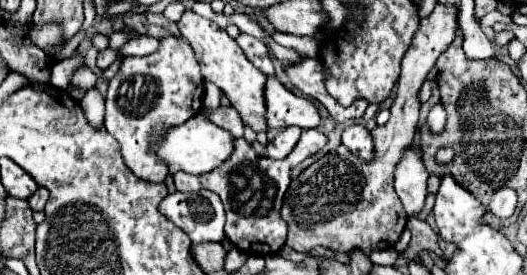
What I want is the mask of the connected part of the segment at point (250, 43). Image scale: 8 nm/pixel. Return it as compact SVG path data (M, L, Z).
M240 33L238 39L236 39L236 43L242 47L244 55L248 57L248 61L250 61L252 65L256 65L256 67L258 67L262 73L266 73L268 77L274 75L272 59L270 59L270 55L268 55L266 45L264 45L260 39L256 39L256 37L252 37L252 35L246 35L246 33Z

